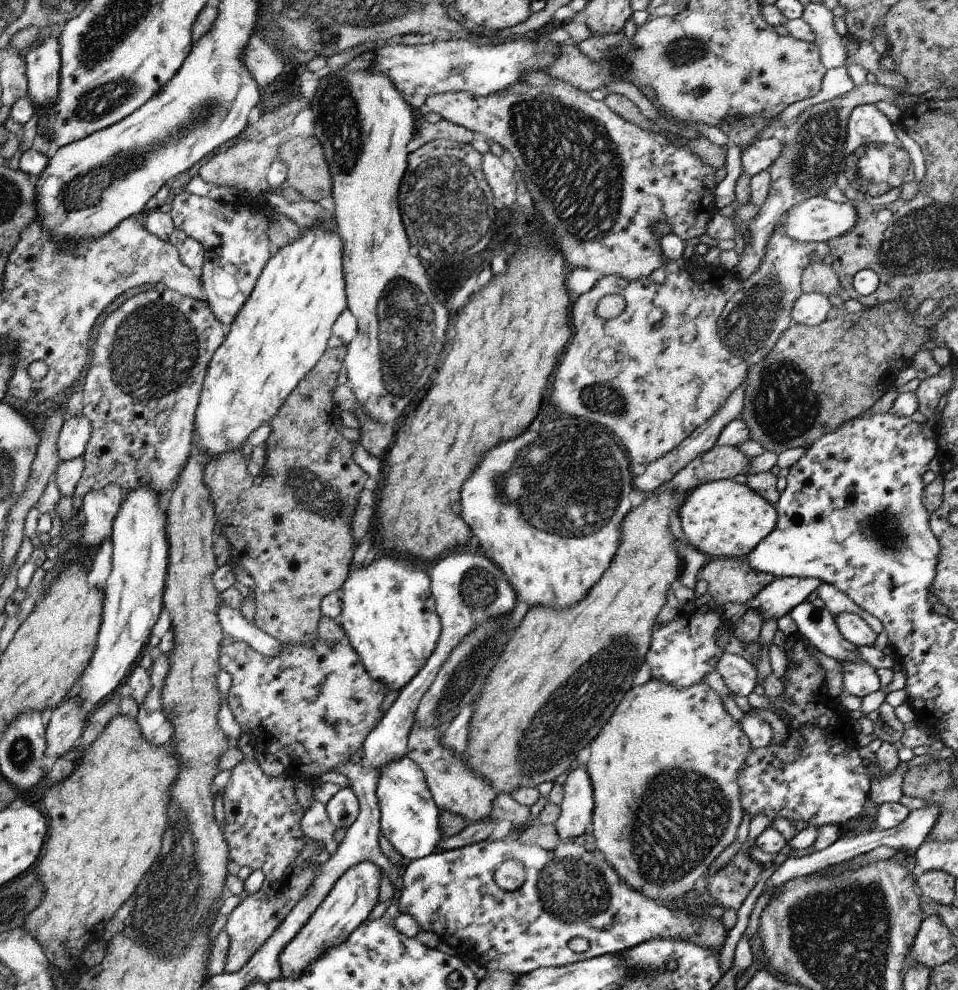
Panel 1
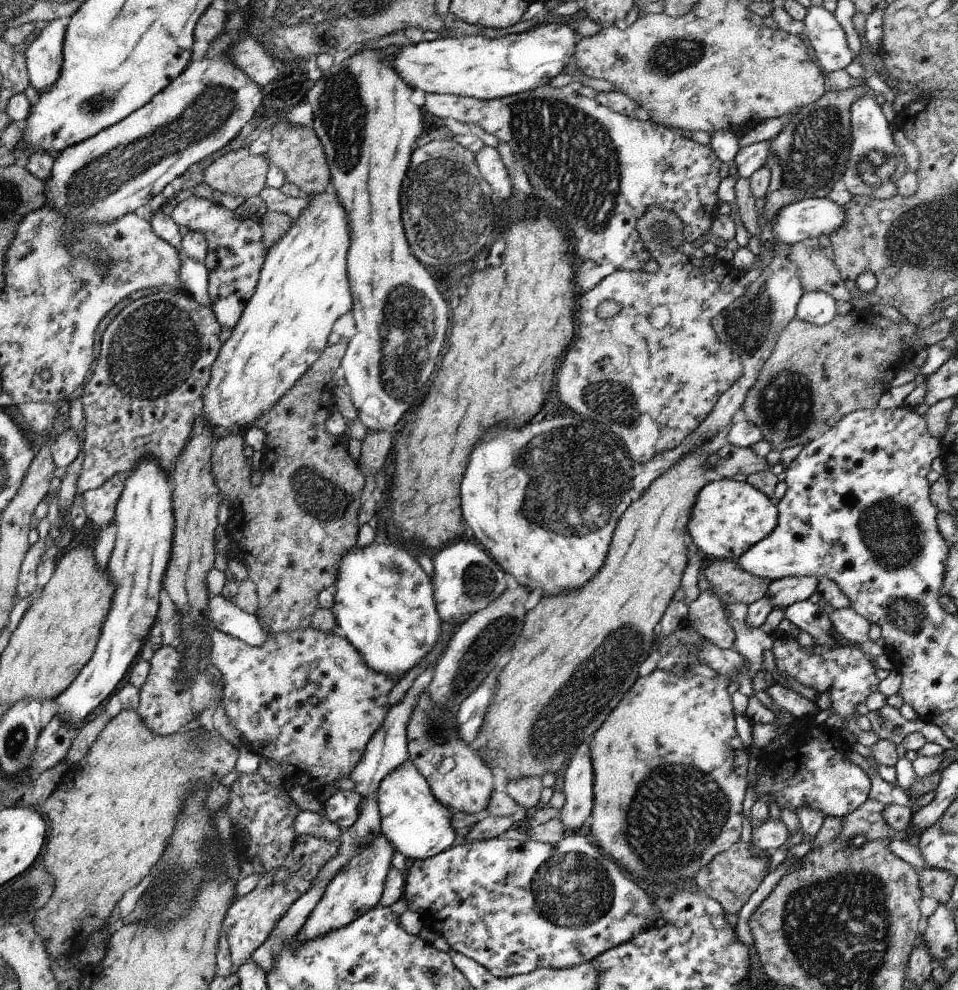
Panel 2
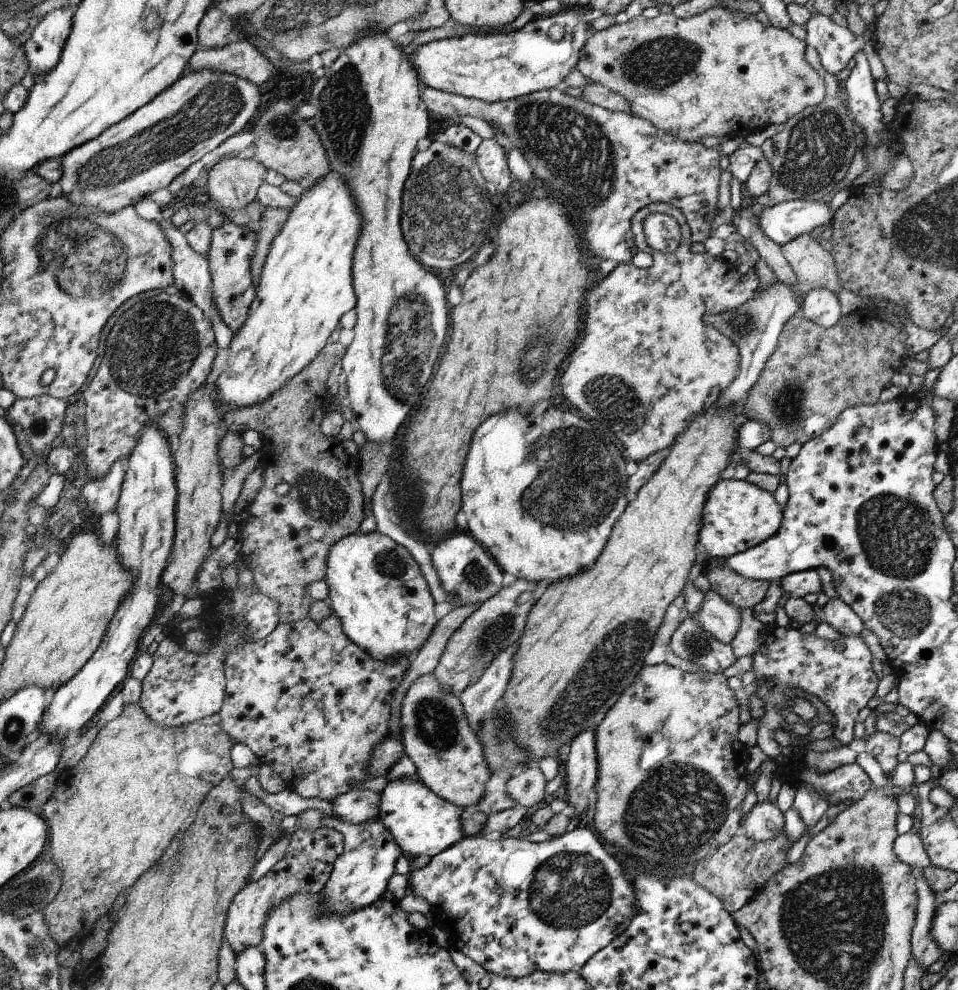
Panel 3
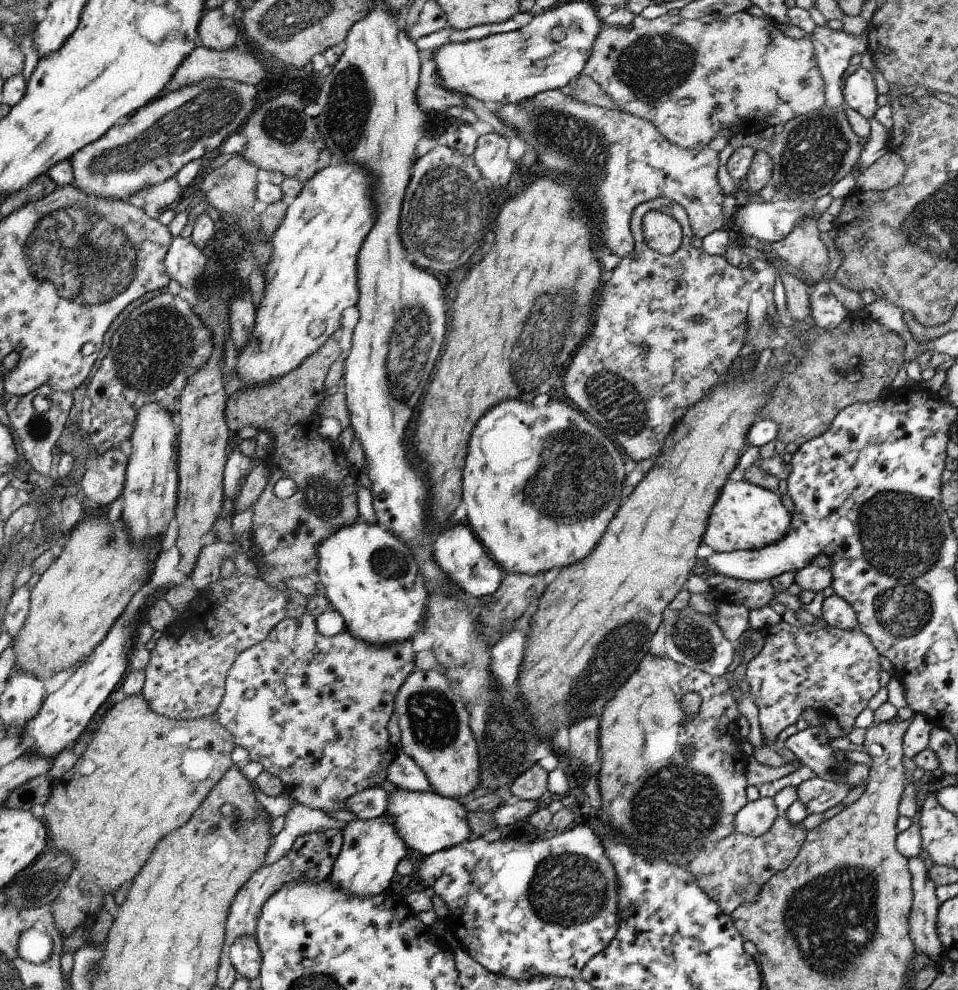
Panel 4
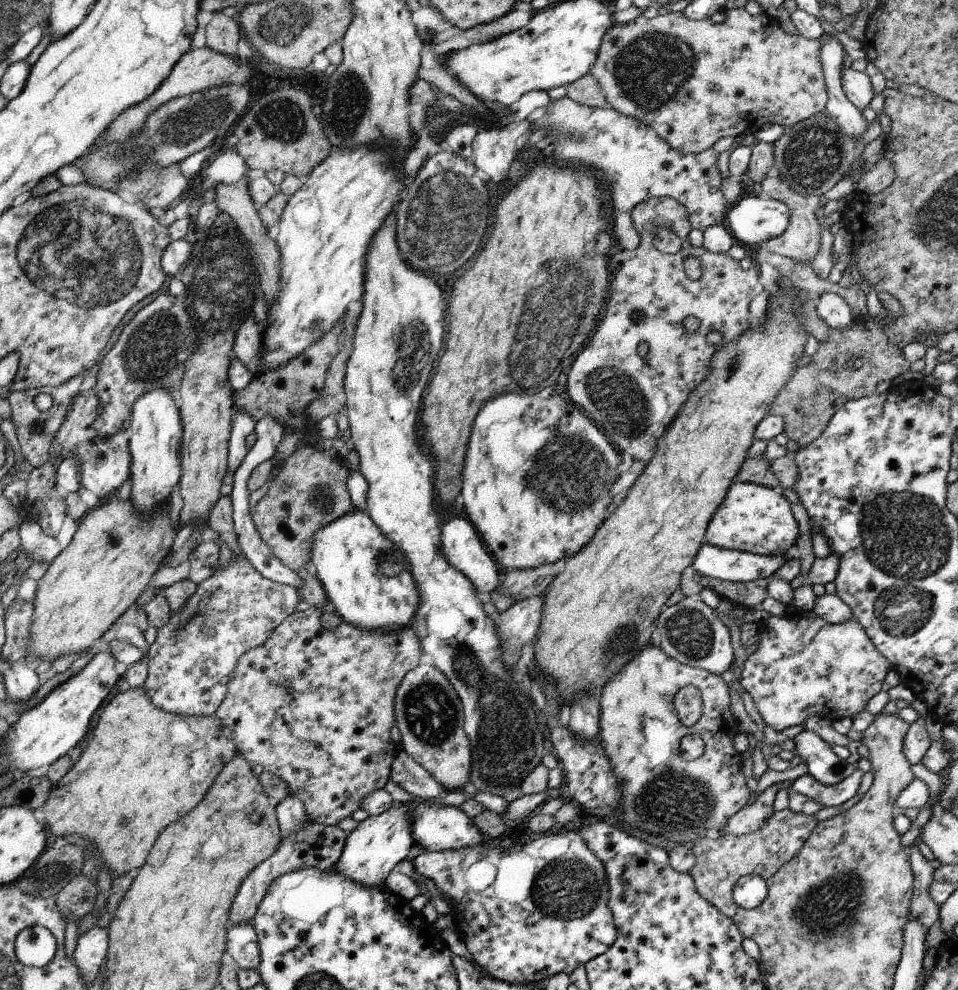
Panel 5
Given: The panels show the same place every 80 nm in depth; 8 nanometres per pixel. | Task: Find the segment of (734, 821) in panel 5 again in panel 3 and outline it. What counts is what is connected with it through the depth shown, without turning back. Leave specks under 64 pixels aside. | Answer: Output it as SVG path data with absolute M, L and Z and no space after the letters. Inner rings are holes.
M769 800L756 803L744 820L745 835L754 842L765 843L785 832L784 821L780 809Z

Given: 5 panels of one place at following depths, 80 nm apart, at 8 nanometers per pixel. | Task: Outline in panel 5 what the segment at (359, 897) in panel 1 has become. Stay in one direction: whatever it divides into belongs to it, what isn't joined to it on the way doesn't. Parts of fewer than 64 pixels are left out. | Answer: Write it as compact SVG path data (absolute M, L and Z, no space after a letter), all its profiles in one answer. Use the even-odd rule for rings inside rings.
M395 803L382 814L367 817L358 826L347 833L345 845L334 870L354 882L365 884L366 887L381 887L389 878L389 874L397 868L402 860L410 854L415 844L412 826L416 821L412 806Z

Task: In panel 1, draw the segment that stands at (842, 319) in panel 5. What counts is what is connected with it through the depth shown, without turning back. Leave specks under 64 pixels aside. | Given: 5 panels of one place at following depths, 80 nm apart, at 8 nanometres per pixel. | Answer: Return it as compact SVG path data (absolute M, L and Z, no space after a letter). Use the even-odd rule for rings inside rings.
M803 293L794 302L792 319L797 324L818 326L828 318L832 308L828 296L819 293Z

